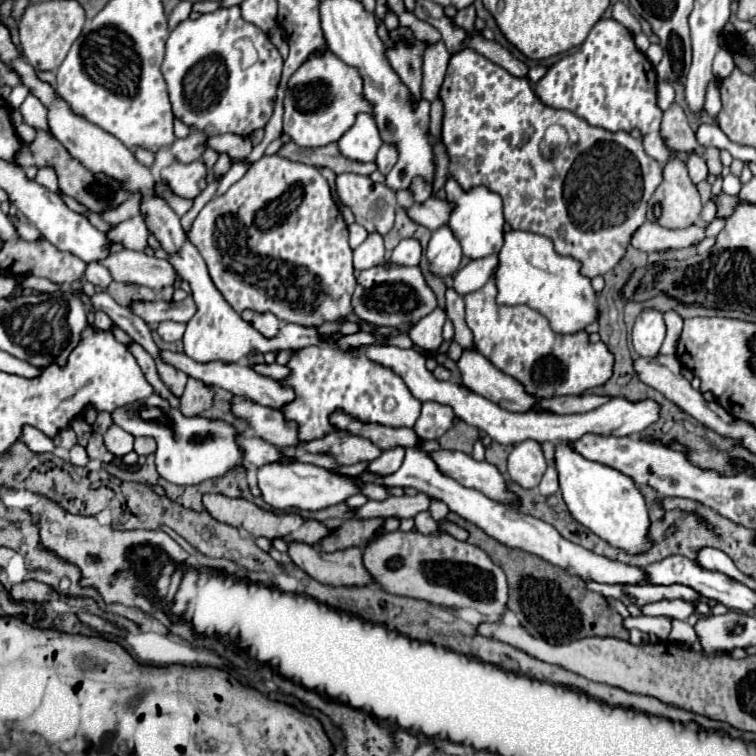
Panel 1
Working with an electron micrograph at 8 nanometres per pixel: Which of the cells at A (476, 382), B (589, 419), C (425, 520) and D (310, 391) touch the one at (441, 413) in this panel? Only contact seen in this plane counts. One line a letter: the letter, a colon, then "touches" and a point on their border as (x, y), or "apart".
A: apart
B: touches (442, 404)
C: apart
D: touches (418, 415)

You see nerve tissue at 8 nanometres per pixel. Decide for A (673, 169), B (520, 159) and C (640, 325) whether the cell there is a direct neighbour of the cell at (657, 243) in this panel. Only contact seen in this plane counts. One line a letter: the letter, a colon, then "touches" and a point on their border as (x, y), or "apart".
A: touches (671, 228)
B: touches (636, 231)
C: apart

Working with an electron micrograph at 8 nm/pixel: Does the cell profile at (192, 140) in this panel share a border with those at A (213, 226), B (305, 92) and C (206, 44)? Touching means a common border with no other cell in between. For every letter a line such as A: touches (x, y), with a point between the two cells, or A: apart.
A: apart
B: apart
C: touches (202, 131)

